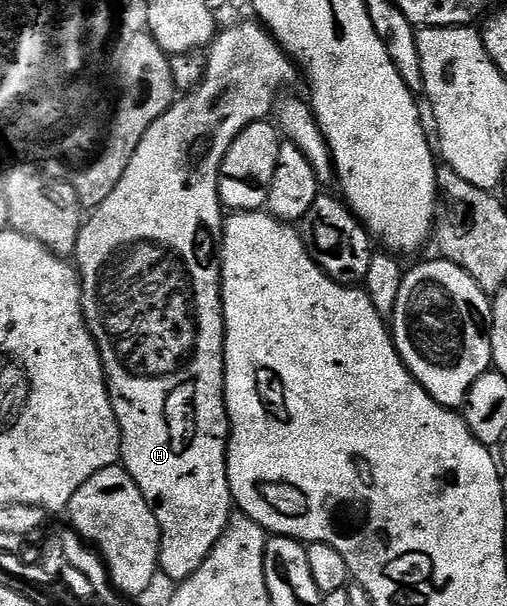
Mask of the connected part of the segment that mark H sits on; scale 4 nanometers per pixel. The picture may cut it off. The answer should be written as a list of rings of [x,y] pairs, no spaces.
[[[253,19],[243,24],[234,24],[215,35],[209,45],[206,57],[206,72],[202,75],[202,83],[195,86],[194,91],[185,93],[175,99],[173,106],[164,113],[152,126],[148,126],[148,134],[140,142],[136,154],[132,154],[132,162],[128,162],[128,170],[124,170],[124,178],[116,185],[116,190],[108,194],[105,202],[89,213],[78,236],[78,245],[74,247],[73,259],[76,271],[82,281],[82,318],[86,328],[92,334],[96,346],[100,350],[102,365],[106,371],[106,385],[110,391],[112,410],[116,414],[116,422],[122,431],[121,467],[140,486],[140,494],[144,494],[144,502],[156,514],[156,522],[160,526],[162,541],[158,551],[158,567],[161,575],[173,582],[187,580],[200,566],[220,542],[224,530],[228,526],[232,509],[235,507],[230,495],[230,483],[226,473],[226,450],[230,446],[230,419],[226,413],[226,323],[222,313],[222,225],[224,209],[222,199],[218,196],[218,167],[222,165],[224,154],[228,154],[228,146],[240,135],[248,125],[257,120],[266,120],[275,111],[276,101],[280,93],[294,79],[299,79],[300,72],[286,51],[278,45],[277,40],[266,31],[261,23]]]

